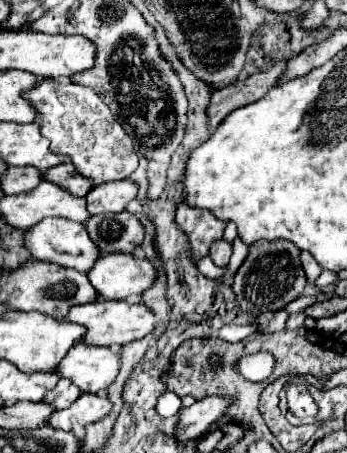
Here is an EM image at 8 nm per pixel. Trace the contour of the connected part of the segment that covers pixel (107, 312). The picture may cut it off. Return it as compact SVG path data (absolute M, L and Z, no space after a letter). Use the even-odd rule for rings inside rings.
M103 298L91 304L79 304L71 308L67 320L85 326L87 334L83 336L83 342L93 346L123 346L153 334L157 328L155 314L145 304L129 304L125 300L103 300Z

